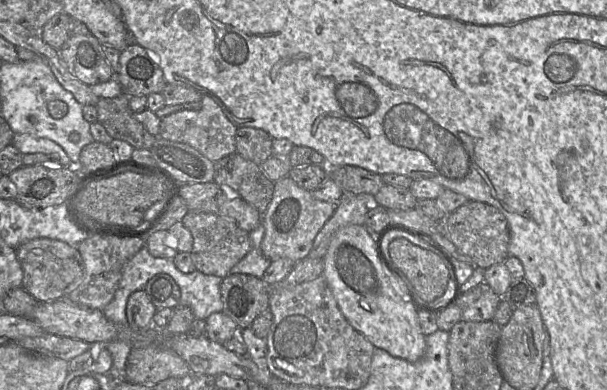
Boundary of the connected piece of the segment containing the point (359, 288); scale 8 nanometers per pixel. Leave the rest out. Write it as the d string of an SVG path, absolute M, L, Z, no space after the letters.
M348 225L339 229L331 239L323 262L322 275L340 311L356 331L393 357L408 362L422 358L426 337L420 329L418 311L411 299L404 300L395 292L391 284L394 272L378 253L372 232L364 225Z

